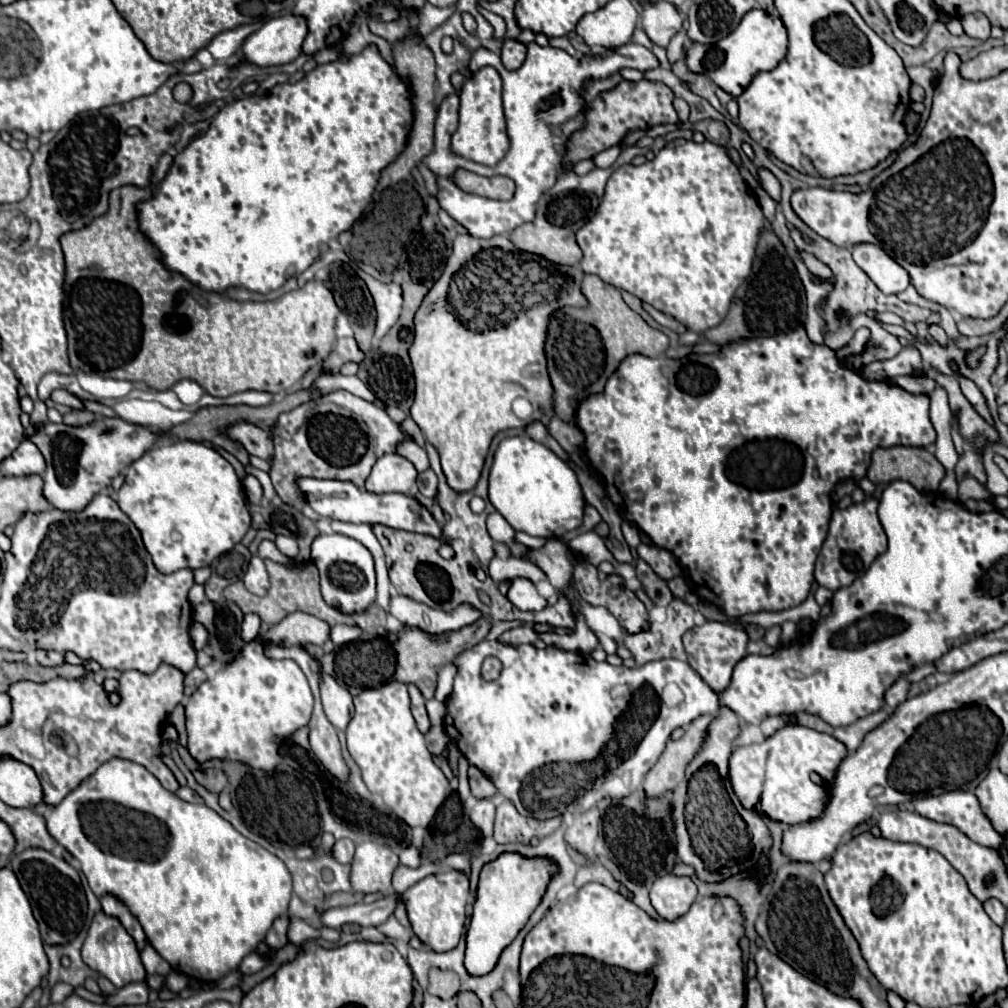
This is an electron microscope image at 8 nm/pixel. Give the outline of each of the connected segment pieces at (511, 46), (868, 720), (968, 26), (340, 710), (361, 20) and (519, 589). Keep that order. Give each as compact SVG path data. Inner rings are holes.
M506 39L502 47L502 63L506 69L518 69L526 59L526 45L516 39Z
M880 709L878 713L870 713L870 717L862 717L858 719L854 725L848 725L848 727L838 727L834 731L834 737L838 741L842 741L846 745L846 749L852 753L858 749L858 745L862 743L864 735L870 733L870 729L876 729L882 721L886 721L888 713L884 709Z
M970 13L960 19L964 25L964 33L974 39L988 39L990 37L990 21L982 13Z
M322 675L320 681L320 697L322 697L322 707L324 713L328 717L328 721L338 727L338 729L346 729L350 715L352 715L352 695L348 693L346 687L342 687L338 681L334 681L334 677L330 675Z
M358 13L356 19L354 19L354 25L350 29L350 35L344 41L344 53L346 55L358 55L368 45L376 45L378 51L382 53L382 57L394 67L392 49L388 47L388 43L384 39L380 39L380 37L376 37L376 35L370 33L370 29L368 29L368 15L366 13Z
M514 579L508 589L508 599L522 611L542 611L546 607L546 599L536 593L528 579Z

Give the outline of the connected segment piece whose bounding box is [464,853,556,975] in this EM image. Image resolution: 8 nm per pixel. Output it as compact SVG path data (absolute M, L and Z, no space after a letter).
M504 853L484 865L478 883L478 897L472 909L472 921L466 935L466 969L470 975L486 975L494 969L502 949L512 943L526 925L530 913L538 907L556 865L548 859L526 859L518 853Z

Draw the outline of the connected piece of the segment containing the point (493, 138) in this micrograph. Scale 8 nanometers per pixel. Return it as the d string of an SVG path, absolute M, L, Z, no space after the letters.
M482 67L474 73L468 71L464 83L464 101L460 107L460 125L451 138L451 149L456 155L482 165L496 165L504 157L508 149L508 135L500 93L502 93L502 79L496 69Z

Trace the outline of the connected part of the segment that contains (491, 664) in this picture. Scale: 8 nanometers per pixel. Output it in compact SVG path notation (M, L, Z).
M488 657L488 659L484 661L484 665L482 665L482 677L488 679L488 681L498 679L500 671L502 671L502 663L500 663L496 657Z

